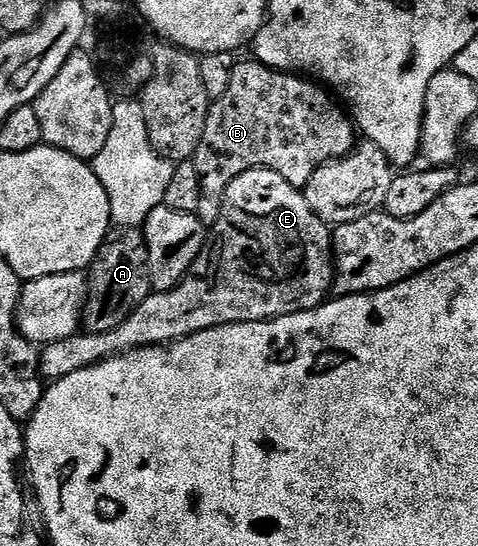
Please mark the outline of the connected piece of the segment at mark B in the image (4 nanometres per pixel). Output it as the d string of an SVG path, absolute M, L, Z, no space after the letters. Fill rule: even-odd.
M256 59L238 60L227 95L210 104L207 127L193 156L201 180L197 218L206 227L214 225L227 187L249 169L270 169L283 175L287 183L304 187L319 167L348 157L358 141L354 118L326 86L305 75L272 69Z

